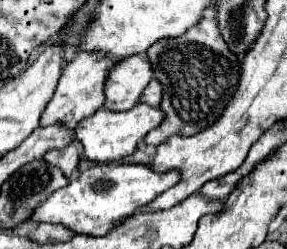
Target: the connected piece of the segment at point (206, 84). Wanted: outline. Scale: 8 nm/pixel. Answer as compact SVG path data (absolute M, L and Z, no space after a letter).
M203 18L199 24L195 24L181 36L155 42L155 46L151 46L147 52L153 64L155 78L163 84L165 92L161 100L161 110L165 114L173 114L173 120L165 118L161 126L157 126L145 136L147 144L159 146L173 134L199 134L215 120L219 120L227 102L231 102L239 86L241 58L229 50L227 42L223 42L215 18Z

